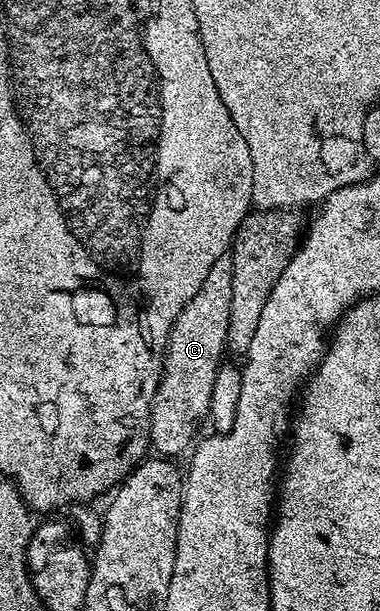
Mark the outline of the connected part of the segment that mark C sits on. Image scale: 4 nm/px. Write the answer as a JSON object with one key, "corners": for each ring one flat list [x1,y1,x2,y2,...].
{"corners":[[221,255,216,265,208,269,208,277,200,281,200,289,196,289,192,301,180,309,170,330,160,385,150,406,149,423,151,448,163,458,174,459,188,451,198,421,209,414,213,382,227,354,225,338,232,302,232,267,231,256]]}

